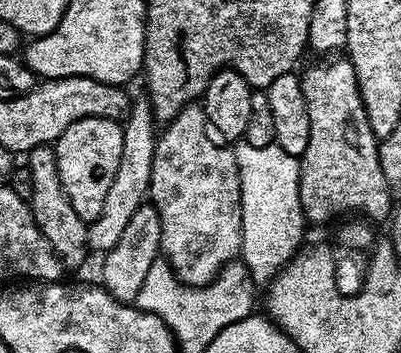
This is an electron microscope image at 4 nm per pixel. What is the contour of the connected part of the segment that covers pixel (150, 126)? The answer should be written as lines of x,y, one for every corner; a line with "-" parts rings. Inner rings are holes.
139,92
138,95
133,95
122,126
124,152
120,152
120,168
116,168
116,180
112,180
112,185
108,188
108,197
104,199
100,216
96,216
96,220
88,226
91,251
105,252
116,248
116,240
120,240
128,220
132,220
133,214
147,201
152,180
152,160
158,147
158,134
154,126
156,127
156,119
150,107
149,94

